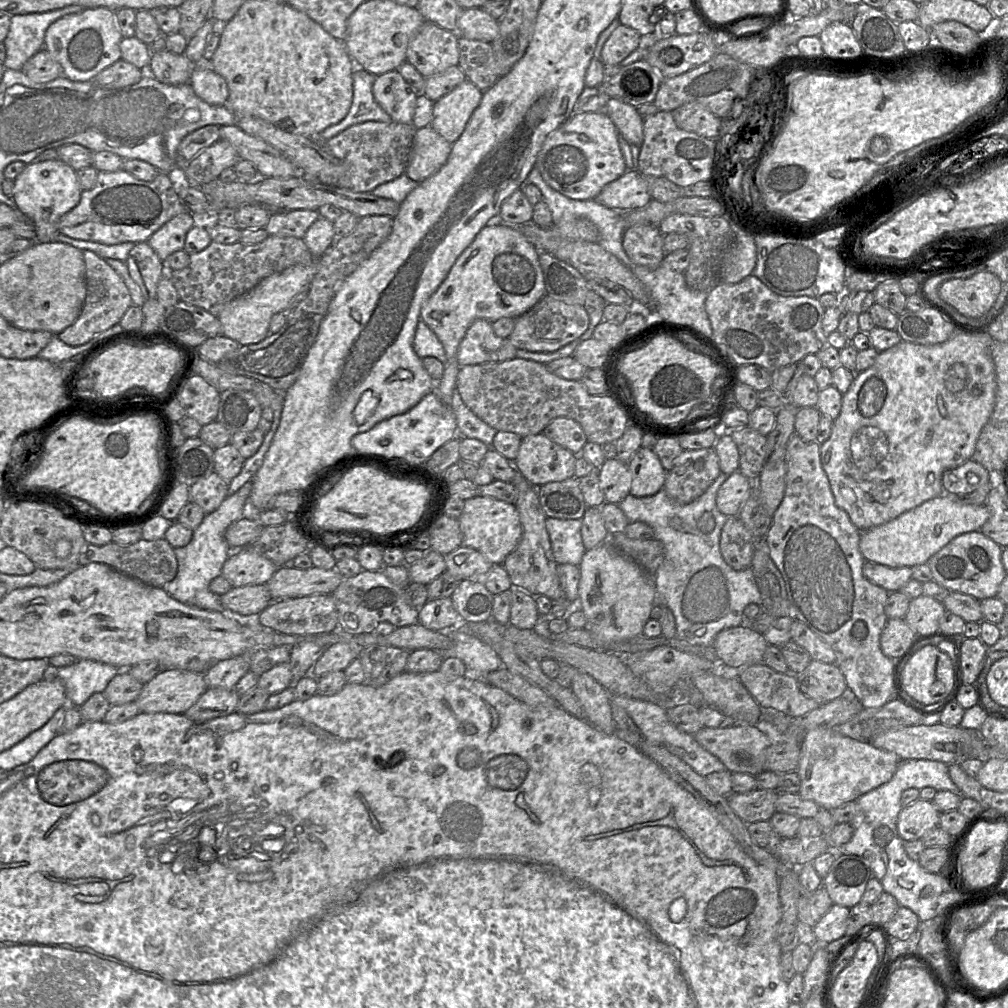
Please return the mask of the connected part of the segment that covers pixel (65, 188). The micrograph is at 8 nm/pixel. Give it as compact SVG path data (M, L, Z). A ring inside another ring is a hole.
M54 159L27 164L14 180L13 200L34 225L35 242L54 242L60 219L78 205L81 193L76 171L61 160Z

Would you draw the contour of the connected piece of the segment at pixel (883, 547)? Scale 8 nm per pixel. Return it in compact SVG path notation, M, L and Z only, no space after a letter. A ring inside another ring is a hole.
M942 494L901 514L897 518L883 524L861 531L859 549L866 561L875 562L891 568L914 567L925 564L928 560L958 535L979 531L989 518L986 505L971 505L953 501L950 495Z

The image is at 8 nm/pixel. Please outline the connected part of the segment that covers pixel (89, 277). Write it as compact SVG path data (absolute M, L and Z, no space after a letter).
M84 250L86 268L86 296L80 315L75 322L57 336L69 346L87 343L97 334L118 324L127 309L133 305L127 286L106 261L92 251Z

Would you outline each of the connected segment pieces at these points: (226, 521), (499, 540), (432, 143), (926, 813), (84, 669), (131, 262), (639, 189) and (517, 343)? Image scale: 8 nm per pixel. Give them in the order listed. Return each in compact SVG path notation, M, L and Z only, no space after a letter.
M252 481L246 482L237 492L228 495L213 512L205 515L201 524L193 530L192 540L183 547L174 548L178 561L178 571L173 580L162 586L177 601L209 611L223 611L220 596L211 592L210 582L222 575L222 567L232 550L224 533L235 521L247 515L247 498L252 489Z
M476 496L465 500L464 509L458 521L463 536L462 546L479 551L493 565L502 565L522 537L522 525L515 505L492 497Z
M432 127L416 129L405 173L417 183L424 181L446 163L451 148Z
M921 798L902 807L897 821L900 837L904 841L921 839L939 825L941 813L932 801Z
M89 659L58 668L58 679L65 687L67 704L79 708L94 693L102 693L120 670L116 666Z
M148 242L136 243L129 253L126 264L145 301L155 299L158 282L166 274L167 269Z
M627 170L606 184L594 199L617 211L630 211L645 206L652 198L645 177L638 170Z
M545 294L531 309L515 319L515 326L508 337L517 349L531 352L553 352L580 337L589 326L589 315L585 308L578 304L567 304Z

